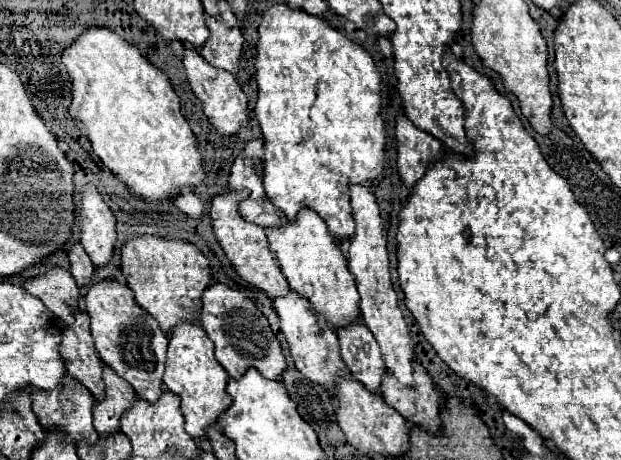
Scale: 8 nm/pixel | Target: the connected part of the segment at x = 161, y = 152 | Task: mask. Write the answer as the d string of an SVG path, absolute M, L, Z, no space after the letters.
M88 25L64 51L60 61L72 77L72 105L70 115L78 129L90 139L94 153L102 163L116 173L132 193L144 197L158 211L168 211L170 205L164 203L172 199L174 193L182 189L194 189L202 183L204 167L202 155L196 149L196 137L180 111L180 99L172 89L170 77L152 65L136 45L122 39L114 29L104 25Z

